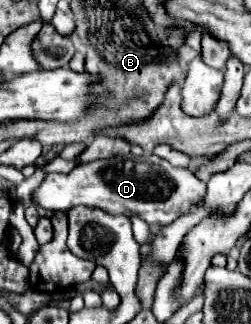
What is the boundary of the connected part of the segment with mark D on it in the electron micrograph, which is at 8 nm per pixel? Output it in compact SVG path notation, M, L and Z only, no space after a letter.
M120 155L76 165L70 173L50 173L34 193L34 203L46 211L68 211L76 205L100 207L110 215L140 217L148 225L166 227L188 213L194 205L200 205L204 195L206 183L190 169L174 167L156 155L148 155L148 159Z

